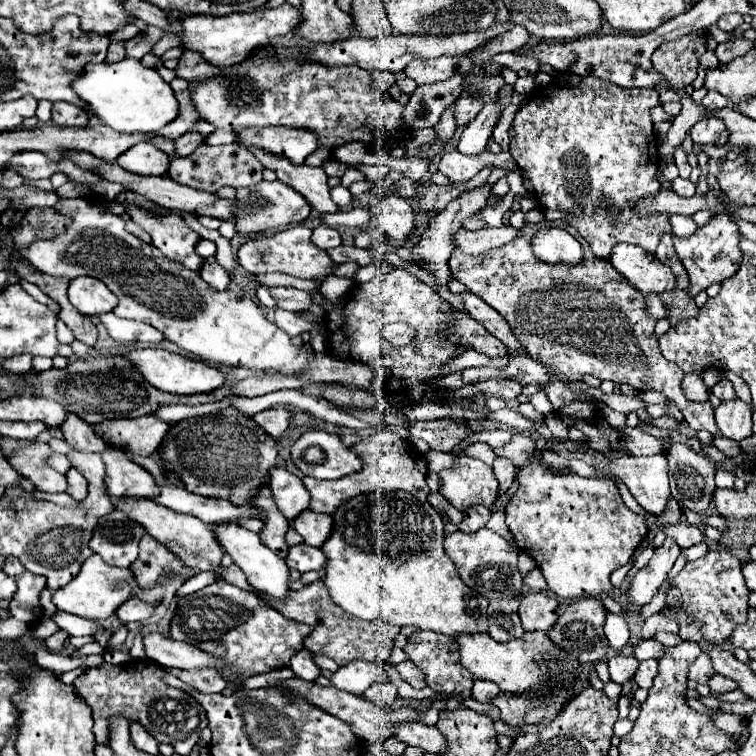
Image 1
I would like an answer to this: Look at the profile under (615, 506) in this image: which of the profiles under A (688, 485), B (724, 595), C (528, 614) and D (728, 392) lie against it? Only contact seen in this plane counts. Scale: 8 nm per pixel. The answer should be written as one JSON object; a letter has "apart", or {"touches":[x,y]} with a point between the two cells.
{"A":"apart","B":"apart","C":{"touches":[555,596]},"D":"apart"}

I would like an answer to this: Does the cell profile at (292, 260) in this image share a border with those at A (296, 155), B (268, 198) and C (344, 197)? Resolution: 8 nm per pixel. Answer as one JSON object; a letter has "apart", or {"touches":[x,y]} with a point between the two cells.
{"A":"apart","B":{"touches":[286,226]},"C":"apart"}

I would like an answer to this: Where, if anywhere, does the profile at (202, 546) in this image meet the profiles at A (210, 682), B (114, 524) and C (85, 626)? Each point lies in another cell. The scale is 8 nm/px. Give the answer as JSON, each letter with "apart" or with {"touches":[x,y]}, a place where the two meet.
{"A":"apart","B":{"touches":[132,518]},"C":"apart"}

